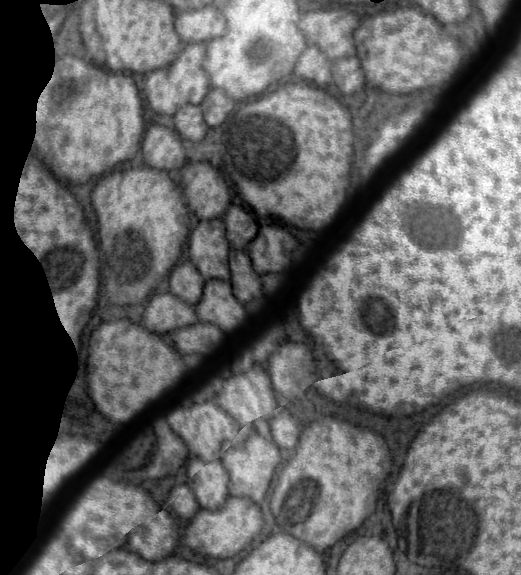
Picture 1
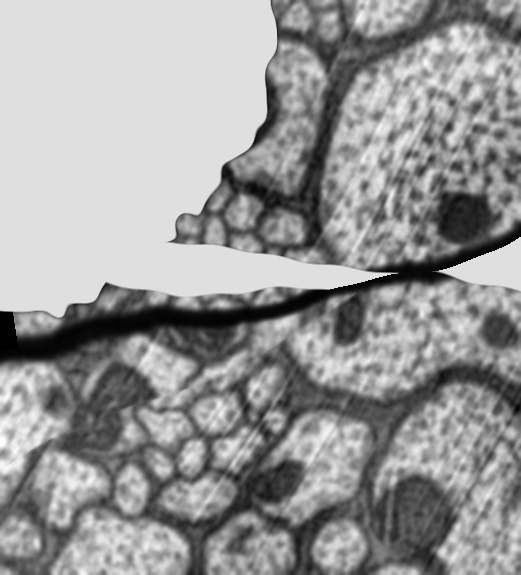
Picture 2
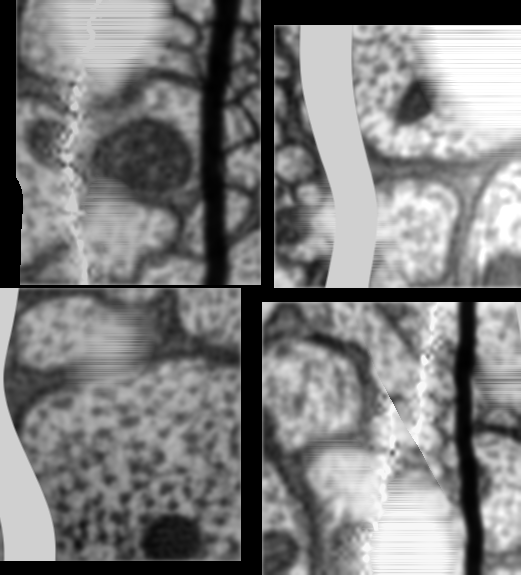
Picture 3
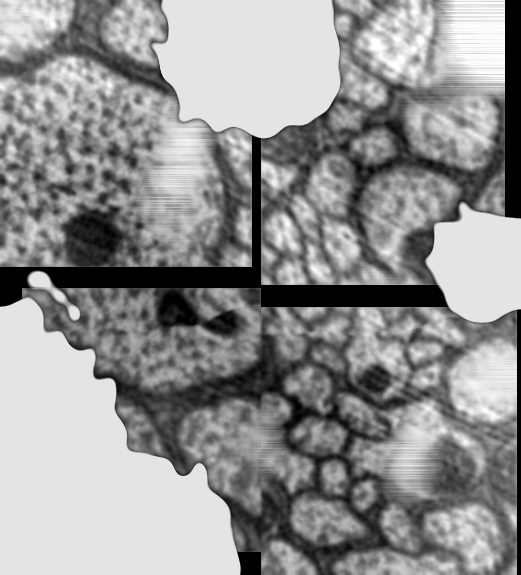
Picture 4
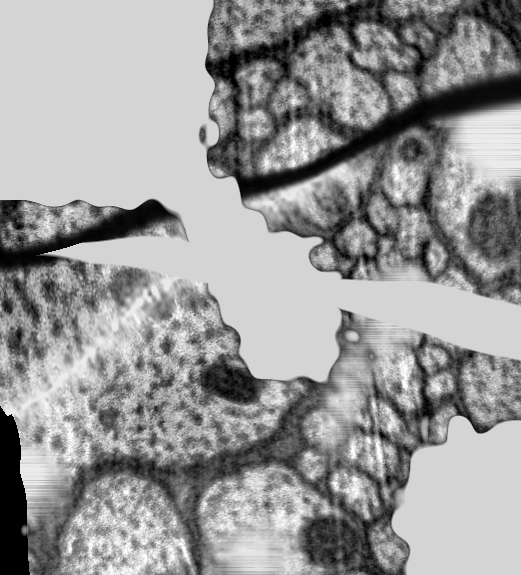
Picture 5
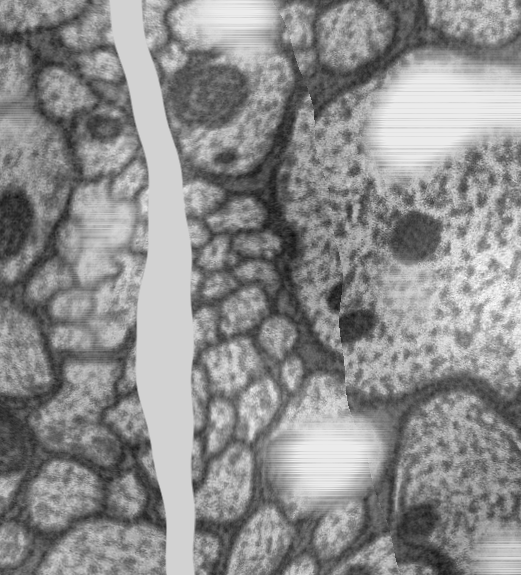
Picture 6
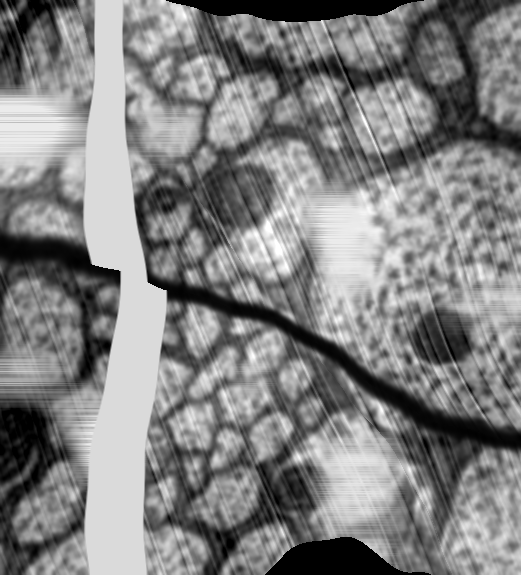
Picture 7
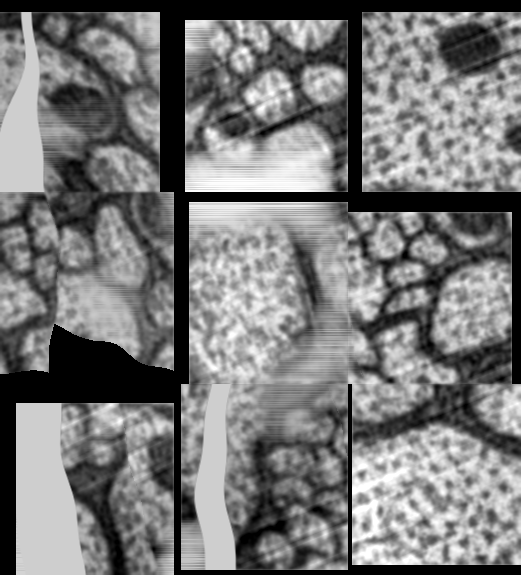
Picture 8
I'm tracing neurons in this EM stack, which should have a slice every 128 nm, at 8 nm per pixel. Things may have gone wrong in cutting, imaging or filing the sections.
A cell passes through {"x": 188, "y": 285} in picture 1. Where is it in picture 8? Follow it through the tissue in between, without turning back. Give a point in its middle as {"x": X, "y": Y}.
{"x": 411, "y": 221}

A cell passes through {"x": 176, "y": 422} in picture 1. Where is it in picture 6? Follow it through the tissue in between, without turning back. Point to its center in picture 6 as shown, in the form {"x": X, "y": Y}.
{"x": 136, "y": 420}

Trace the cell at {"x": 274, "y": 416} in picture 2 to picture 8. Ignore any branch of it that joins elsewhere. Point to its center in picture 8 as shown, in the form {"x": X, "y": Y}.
{"x": 56, "y": 26}

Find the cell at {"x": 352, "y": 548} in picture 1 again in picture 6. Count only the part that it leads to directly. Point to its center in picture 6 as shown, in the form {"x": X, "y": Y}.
{"x": 334, "y": 534}

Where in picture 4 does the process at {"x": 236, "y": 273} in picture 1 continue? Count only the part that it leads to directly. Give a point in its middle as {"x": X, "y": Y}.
{"x": 320, "y": 273}

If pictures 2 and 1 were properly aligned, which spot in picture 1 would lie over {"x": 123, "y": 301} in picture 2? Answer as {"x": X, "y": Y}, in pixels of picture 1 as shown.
{"x": 153, "y": 299}

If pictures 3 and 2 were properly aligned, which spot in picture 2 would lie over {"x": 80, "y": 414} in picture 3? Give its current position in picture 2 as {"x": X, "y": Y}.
{"x": 397, "y": 84}

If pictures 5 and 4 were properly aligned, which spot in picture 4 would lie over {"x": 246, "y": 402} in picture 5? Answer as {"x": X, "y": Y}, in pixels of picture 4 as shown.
{"x": 224, "y": 336}

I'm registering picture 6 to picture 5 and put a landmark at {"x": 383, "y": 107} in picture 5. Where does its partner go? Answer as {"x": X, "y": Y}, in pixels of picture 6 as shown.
{"x": 173, "y": 26}

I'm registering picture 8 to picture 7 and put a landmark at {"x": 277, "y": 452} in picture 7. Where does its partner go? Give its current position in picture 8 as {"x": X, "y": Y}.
{"x": 105, "y": 70}

